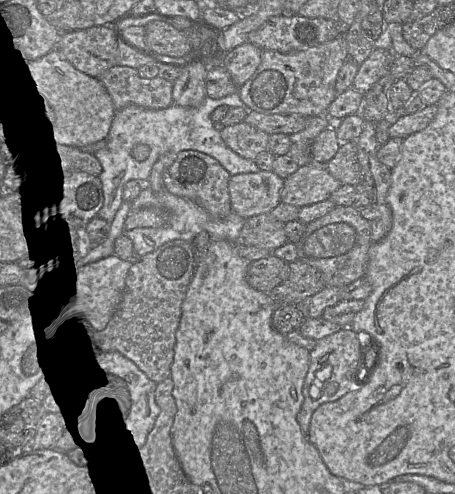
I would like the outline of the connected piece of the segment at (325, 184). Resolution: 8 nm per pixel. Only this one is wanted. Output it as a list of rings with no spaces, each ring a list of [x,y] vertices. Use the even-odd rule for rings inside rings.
[[[313,161],[284,179],[280,200],[301,208],[327,200],[340,186],[341,182],[328,172],[325,164]]]

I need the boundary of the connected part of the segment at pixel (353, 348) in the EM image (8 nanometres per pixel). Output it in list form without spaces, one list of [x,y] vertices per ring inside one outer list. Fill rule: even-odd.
[[[343,327],[341,330],[317,341],[314,349],[310,351],[309,368],[303,386],[304,401],[297,415],[297,421],[306,436],[309,431],[312,414],[321,404],[338,400],[362,381],[365,381],[369,370],[373,367],[373,362],[371,362],[372,349],[371,346],[368,346],[368,339],[366,337],[360,336],[359,333],[356,333],[349,327]],[[325,364],[332,367],[332,373],[327,382],[337,382],[338,390],[331,396],[324,395],[324,397],[321,396],[318,399],[313,399],[310,396],[309,390],[311,385],[314,385],[316,372]],[[357,375],[359,375],[361,380],[358,380]]]

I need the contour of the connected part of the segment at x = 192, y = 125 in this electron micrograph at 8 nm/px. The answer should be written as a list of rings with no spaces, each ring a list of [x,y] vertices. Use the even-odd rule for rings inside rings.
[[[236,92],[219,99],[207,96],[198,107],[181,107],[172,104],[164,109],[152,110],[129,105],[117,110],[106,137],[106,146],[94,154],[103,168],[99,176],[104,193],[100,218],[111,224],[124,201],[125,184],[130,180],[148,182],[154,163],[164,154],[177,155],[184,150],[199,151],[216,159],[231,176],[261,171],[254,160],[243,158],[232,151],[221,138],[220,132],[215,129],[211,114],[221,105],[240,107],[246,111],[248,109]],[[138,145],[146,145],[150,149],[150,154],[144,161],[137,161],[131,155],[132,149]]]

